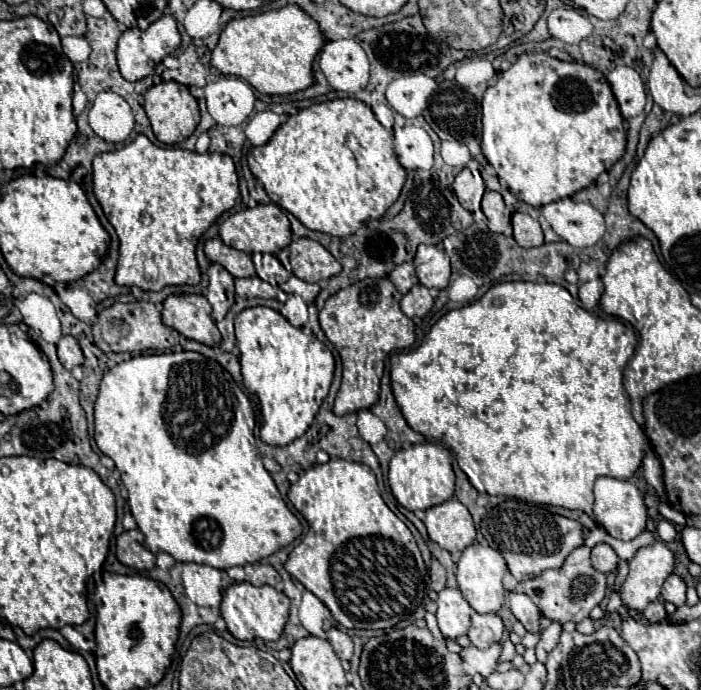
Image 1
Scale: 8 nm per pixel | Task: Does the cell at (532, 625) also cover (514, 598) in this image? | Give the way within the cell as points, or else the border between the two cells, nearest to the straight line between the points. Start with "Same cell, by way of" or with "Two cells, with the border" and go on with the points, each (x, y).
Same cell, by way of (532, 616)

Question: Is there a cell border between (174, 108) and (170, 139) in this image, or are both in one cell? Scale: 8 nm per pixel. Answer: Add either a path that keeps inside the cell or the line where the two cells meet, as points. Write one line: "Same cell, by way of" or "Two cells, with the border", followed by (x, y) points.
Same cell, by way of (174, 119)

